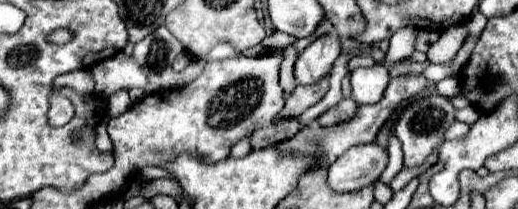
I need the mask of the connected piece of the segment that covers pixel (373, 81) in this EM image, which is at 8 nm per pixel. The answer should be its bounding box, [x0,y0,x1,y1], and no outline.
[350,65,390,105]

